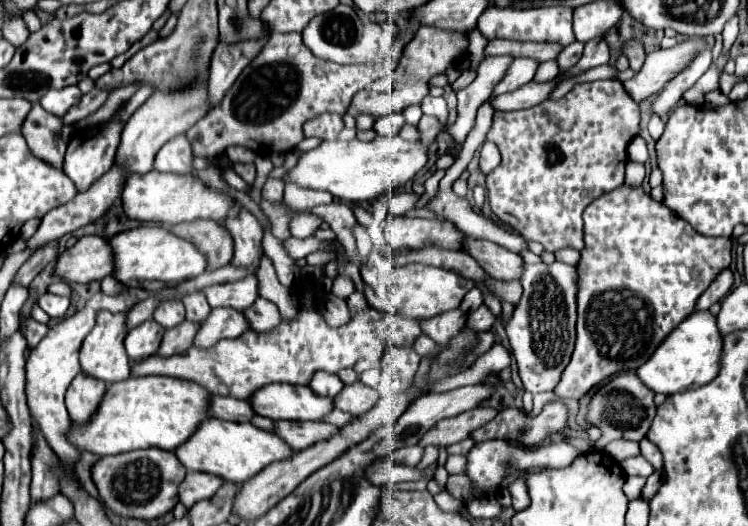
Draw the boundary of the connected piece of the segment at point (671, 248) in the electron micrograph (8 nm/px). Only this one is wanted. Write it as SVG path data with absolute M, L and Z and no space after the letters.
M619 187L611 193L601 195L599 199L595 199L583 213L585 219L585 249L581 251L581 261L577 265L579 271L579 293L577 293L577 303L579 303L579 319L577 319L577 343L575 343L575 351L573 357L567 365L567 369L563 371L559 383L555 385L555 395L559 397L571 397L571 399L581 399L585 393L589 393L591 387L595 387L597 383L601 383L603 379L619 373L619 371L629 371L629 369L637 369L639 363L645 363L651 355L651 351L655 351L655 347L683 321L687 319L693 311L695 311L695 303L701 297L701 293L709 287L709 283L715 279L715 275L721 269L727 269L731 263L731 239L727 237L705 237L699 235L685 219L677 217L667 205L657 203L649 197L649 193L645 193L643 189L633 189L633 187Z

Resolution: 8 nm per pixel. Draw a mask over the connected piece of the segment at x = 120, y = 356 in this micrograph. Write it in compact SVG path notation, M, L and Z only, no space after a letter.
M97 311L95 327L91 333L85 337L81 345L81 369L83 373L97 377L101 381L113 383L113 381L123 381L129 377L129 357L123 347L123 339L127 335L127 313L109 313L109 311Z

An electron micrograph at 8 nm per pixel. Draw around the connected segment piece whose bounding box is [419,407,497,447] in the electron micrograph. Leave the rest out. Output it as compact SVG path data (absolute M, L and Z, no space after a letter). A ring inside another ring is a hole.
M475 407L471 411L463 411L455 417L441 419L435 427L431 427L419 441L421 447L427 445L453 445L457 441L463 441L469 437L469 433L485 423L489 423L497 415L491 407Z

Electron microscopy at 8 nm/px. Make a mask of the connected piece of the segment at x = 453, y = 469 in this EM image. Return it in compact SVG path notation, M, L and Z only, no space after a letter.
M449 455L445 469L449 475L461 475L465 473L465 457L463 455Z

